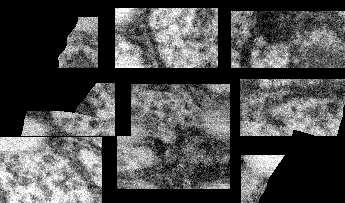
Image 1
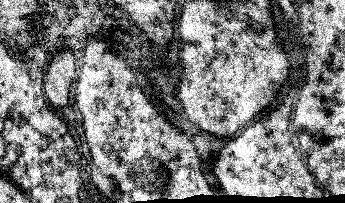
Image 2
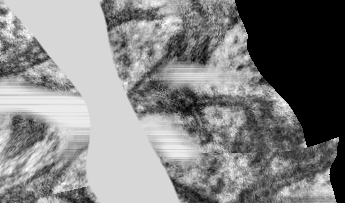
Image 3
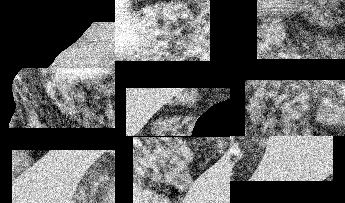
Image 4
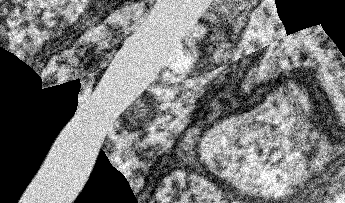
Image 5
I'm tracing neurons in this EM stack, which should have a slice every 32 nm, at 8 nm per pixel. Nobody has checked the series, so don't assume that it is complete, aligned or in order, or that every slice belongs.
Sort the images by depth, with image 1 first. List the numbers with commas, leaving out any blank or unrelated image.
1, 4, 3, 2, 5

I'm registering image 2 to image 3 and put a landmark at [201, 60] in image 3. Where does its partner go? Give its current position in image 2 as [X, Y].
[133, 19]

